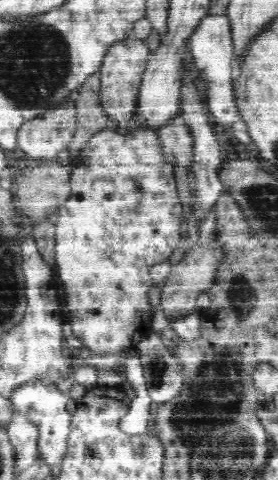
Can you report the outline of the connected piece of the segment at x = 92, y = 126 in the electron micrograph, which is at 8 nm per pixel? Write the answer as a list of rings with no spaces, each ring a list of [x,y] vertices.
[[[97,72],[78,90],[78,98],[74,100],[77,117],[77,130],[67,150],[75,164],[82,148],[92,136],[105,129],[117,129],[118,123],[112,119],[100,103],[100,74]]]

